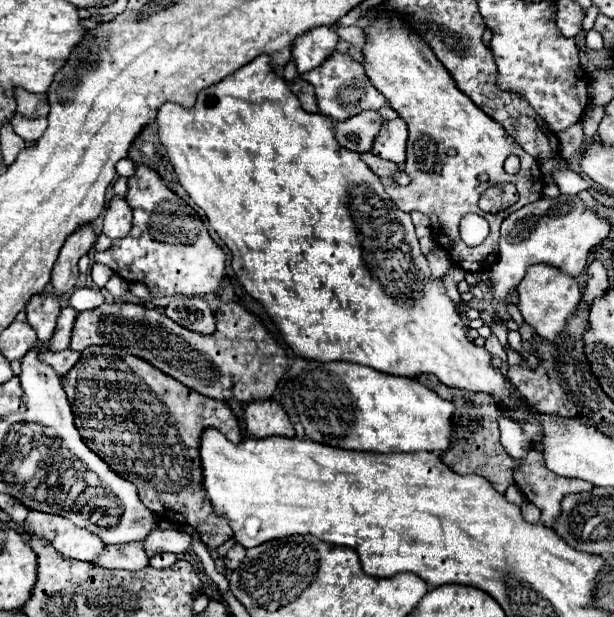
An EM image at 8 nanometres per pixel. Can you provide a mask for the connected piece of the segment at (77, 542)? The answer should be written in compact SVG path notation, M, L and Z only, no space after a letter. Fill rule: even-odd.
M30 510L22 528L26 532L38 532L38 536L52 540L58 552L74 560L92 562L104 552L106 546L98 536L92 536L90 530L78 528L68 518L58 514Z

